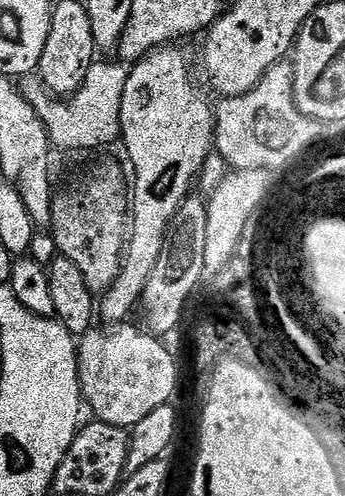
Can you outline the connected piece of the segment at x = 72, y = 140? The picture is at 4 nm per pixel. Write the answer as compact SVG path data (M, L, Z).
M97 61L86 73L84 84L67 101L44 103L46 91L39 82L23 84L22 90L33 109L38 112L48 128L48 138L53 148L64 151L96 151L120 139L120 114L122 93L126 89L129 68L123 62Z

